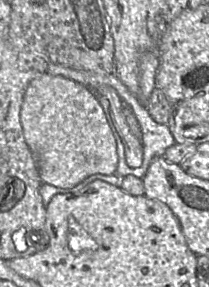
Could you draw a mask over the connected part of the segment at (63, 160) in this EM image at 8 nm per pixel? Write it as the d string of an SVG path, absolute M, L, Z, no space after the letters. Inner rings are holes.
M42 73L25 91L20 121L43 183L67 189L95 174L115 174L119 160L115 131L99 100L84 85Z

